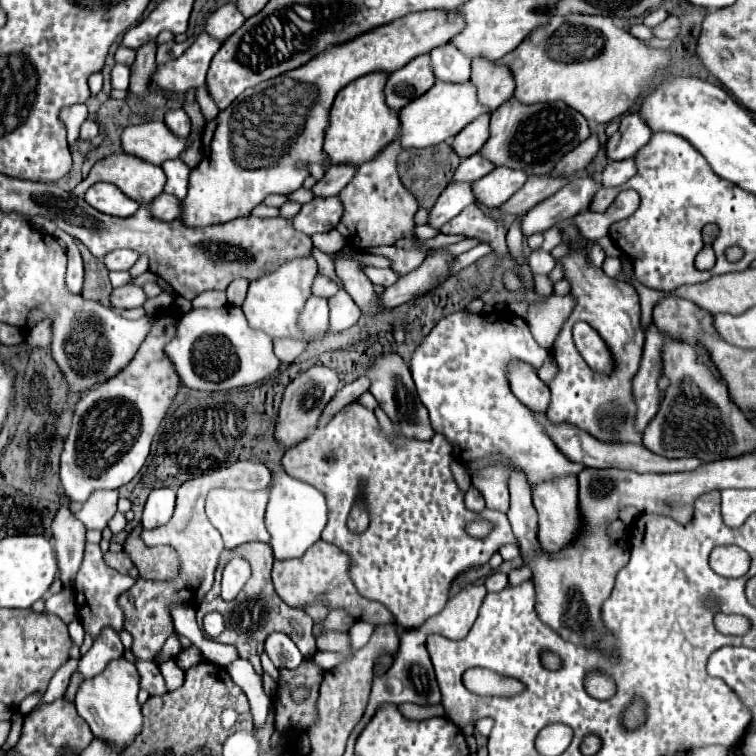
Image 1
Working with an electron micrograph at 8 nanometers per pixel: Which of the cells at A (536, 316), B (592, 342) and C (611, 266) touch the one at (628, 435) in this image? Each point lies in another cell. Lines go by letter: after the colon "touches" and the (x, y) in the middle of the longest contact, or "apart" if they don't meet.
A: touches (564, 321)
B: touches (600, 338)
C: touches (606, 275)

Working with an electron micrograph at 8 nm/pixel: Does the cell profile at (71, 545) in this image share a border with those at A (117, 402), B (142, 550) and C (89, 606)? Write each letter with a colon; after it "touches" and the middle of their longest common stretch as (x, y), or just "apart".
A: touches (68, 498)
B: apart
C: touches (80, 563)

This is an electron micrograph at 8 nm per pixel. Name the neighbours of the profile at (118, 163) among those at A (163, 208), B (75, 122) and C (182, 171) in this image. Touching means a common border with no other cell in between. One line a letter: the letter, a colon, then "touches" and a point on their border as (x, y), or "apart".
A: touches (155, 198)
B: apart
C: touches (165, 177)

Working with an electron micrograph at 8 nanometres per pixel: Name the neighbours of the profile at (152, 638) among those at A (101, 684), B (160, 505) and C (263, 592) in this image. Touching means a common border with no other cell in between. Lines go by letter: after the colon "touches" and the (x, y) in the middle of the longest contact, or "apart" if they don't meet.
A: touches (138, 674)
B: touches (167, 522)
C: touches (213, 579)

